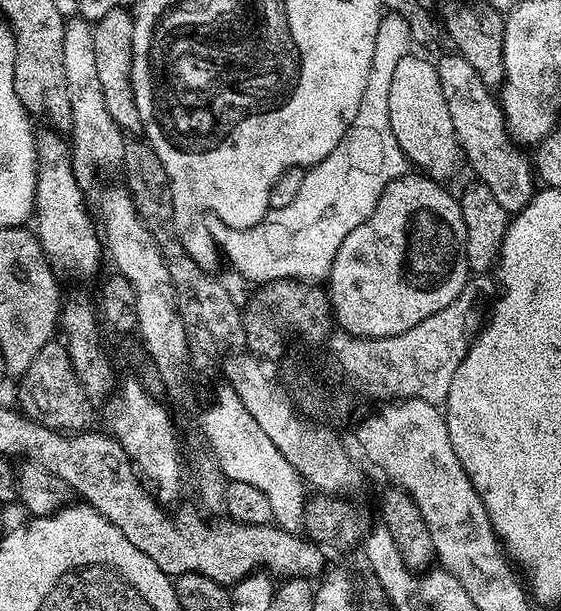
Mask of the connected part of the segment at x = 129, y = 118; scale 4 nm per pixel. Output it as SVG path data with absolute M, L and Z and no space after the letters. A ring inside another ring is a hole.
M115 8L95 23L94 55L97 63L98 82L101 83L106 110L114 118L122 132L130 136L143 133L141 115L138 114L137 102L133 90L133 15L125 8Z

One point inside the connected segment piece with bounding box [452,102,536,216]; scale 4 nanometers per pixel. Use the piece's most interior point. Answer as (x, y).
(485, 142)

